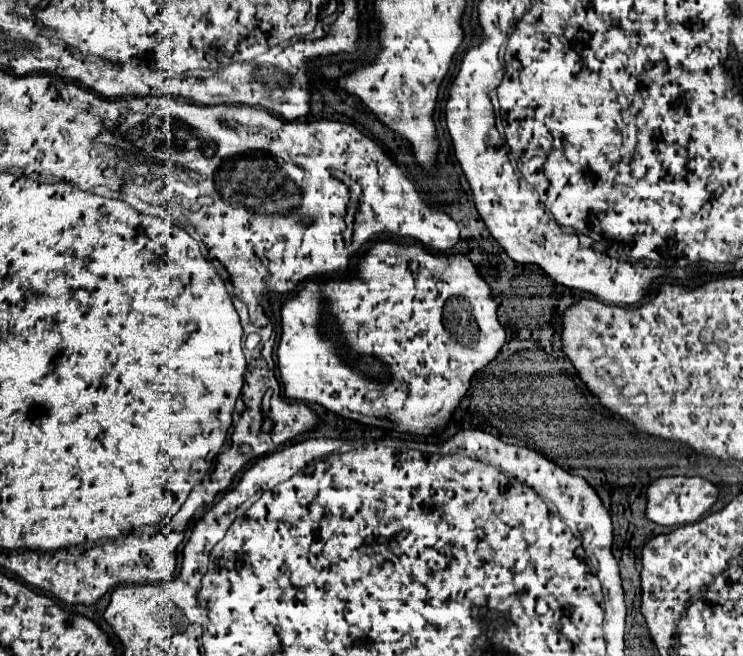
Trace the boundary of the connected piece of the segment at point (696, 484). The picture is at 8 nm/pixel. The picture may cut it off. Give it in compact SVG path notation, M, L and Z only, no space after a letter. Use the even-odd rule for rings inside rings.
M661 477L647 489L647 519L665 527L693 523L713 507L717 497L719 487L703 477Z

